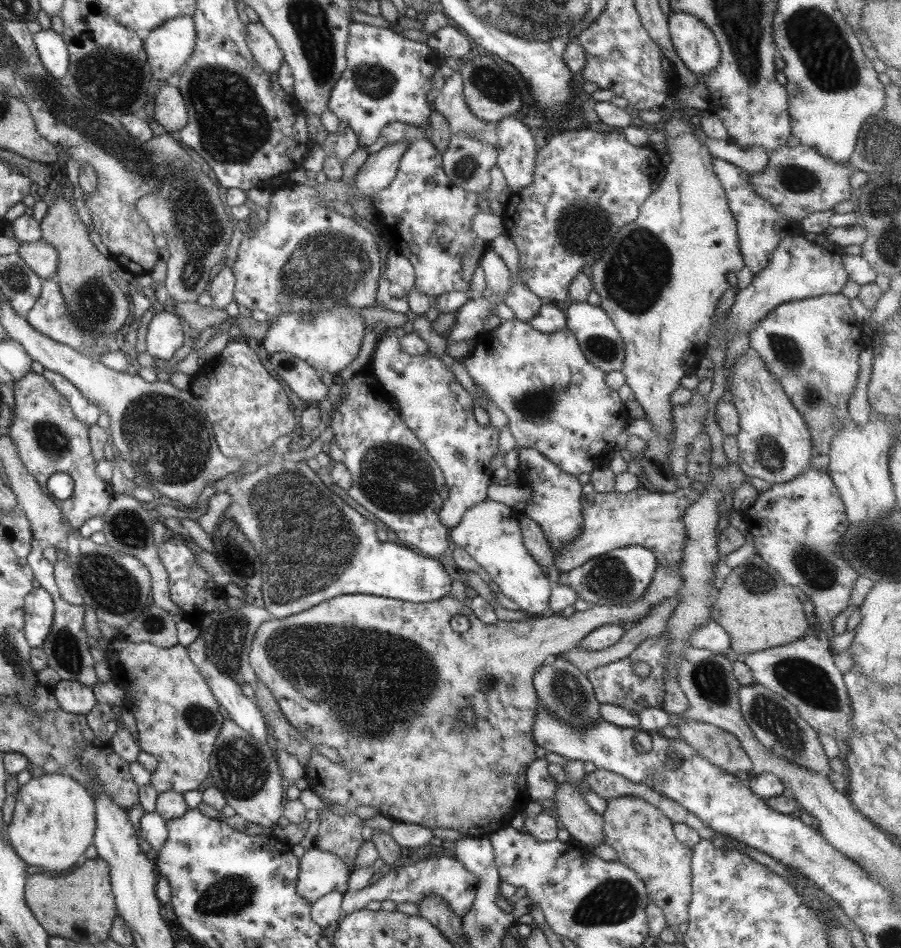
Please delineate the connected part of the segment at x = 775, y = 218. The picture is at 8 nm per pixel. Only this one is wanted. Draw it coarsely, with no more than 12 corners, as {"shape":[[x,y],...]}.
{"shape":[[712,158],[755,275],[799,223],[749,186],[747,172]]}

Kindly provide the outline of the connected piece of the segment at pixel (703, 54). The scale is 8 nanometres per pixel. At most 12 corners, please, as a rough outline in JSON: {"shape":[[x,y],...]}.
{"shape":[[684,12],[667,18],[677,56],[700,82],[720,61],[711,29]]}

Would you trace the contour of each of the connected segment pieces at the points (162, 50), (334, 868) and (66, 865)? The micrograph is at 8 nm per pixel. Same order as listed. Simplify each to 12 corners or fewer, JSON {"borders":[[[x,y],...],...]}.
{"borders":[[[191,15],[164,20],[142,39],[163,83],[191,56]],[[312,846],[298,859],[296,893],[309,904],[348,890],[338,856]],[[43,773],[6,828],[27,864],[62,874],[91,844],[91,792]]]}

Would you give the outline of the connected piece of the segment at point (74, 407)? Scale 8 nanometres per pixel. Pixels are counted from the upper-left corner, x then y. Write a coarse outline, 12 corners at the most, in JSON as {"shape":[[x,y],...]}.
{"shape":[[44,370],[41,376],[65,398],[79,422],[95,424],[98,408],[60,374]]}

